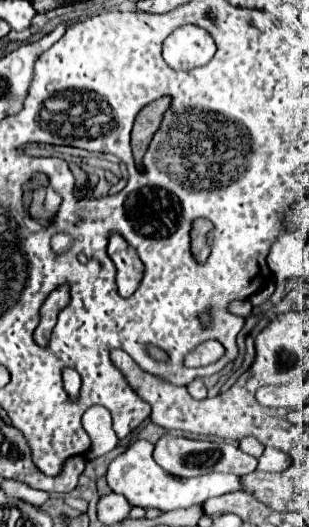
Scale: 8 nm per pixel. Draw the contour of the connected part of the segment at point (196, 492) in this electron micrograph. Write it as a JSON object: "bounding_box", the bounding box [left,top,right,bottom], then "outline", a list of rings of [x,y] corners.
{"bounding_box":[106,441,240,511],"outline":[[[136,441],[132,447],[128,447],[122,455],[118,455],[106,471],[106,481],[110,489],[118,495],[124,495],[130,505],[136,507],[154,507],[160,511],[172,511],[180,507],[192,507],[202,505],[210,497],[218,497],[230,491],[240,491],[240,477],[230,473],[208,473],[198,475],[192,479],[180,479],[170,473],[166,473],[152,457],[152,443],[148,441]]]}

